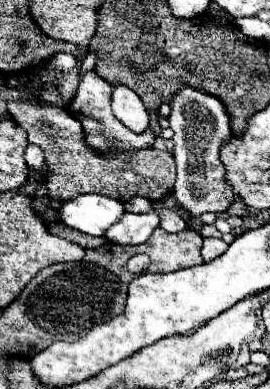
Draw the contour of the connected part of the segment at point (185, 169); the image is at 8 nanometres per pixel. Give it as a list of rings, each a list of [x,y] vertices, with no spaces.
[[[182,86],[170,98],[172,112],[168,116],[170,128],[174,130],[174,160],[176,160],[176,186],[174,200],[190,218],[198,218],[204,212],[222,214],[234,202],[234,192],[226,180],[226,168],[220,160],[222,144],[228,142],[234,134],[230,128],[230,114],[220,98],[196,90],[192,86]]]

